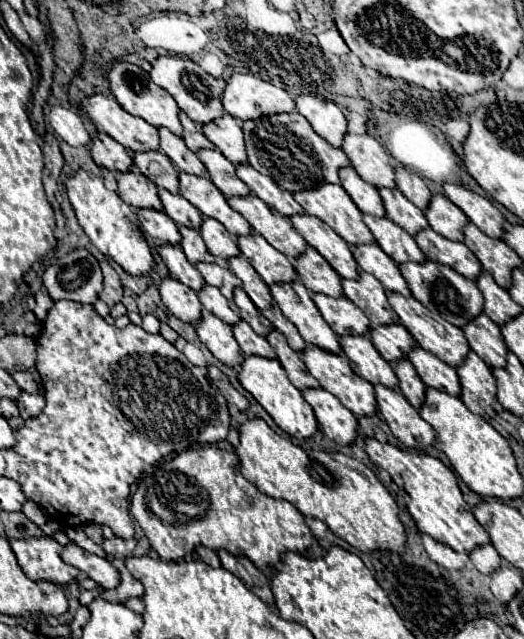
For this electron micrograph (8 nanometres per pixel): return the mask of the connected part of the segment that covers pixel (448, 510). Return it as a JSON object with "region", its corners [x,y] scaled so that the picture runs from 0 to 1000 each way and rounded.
{"region":[[[697,685],[697,707],[723,732],[735,732],[746,742],[754,757],[761,757],[781,773],[777,798],[788,808],[800,833],[819,836],[834,848],[861,854],[868,864],[899,864],[906,854],[933,848],[933,836],[899,804],[899,792],[887,789],[868,742],[838,717],[765,704],[716,685]]]}

